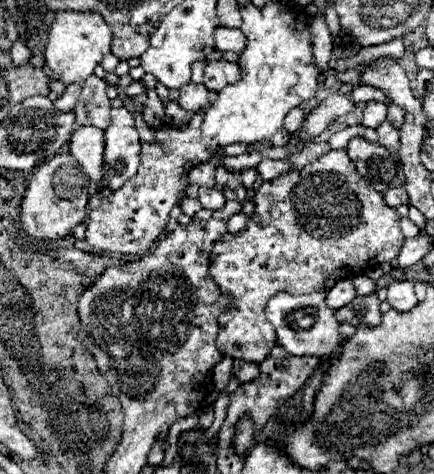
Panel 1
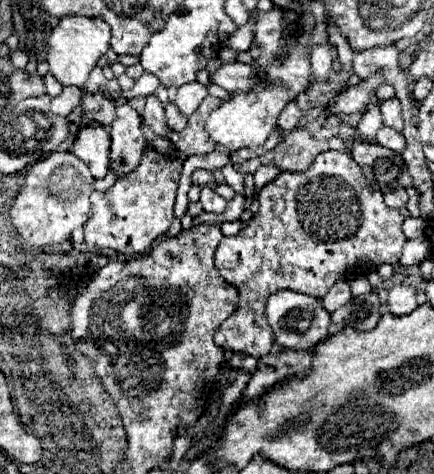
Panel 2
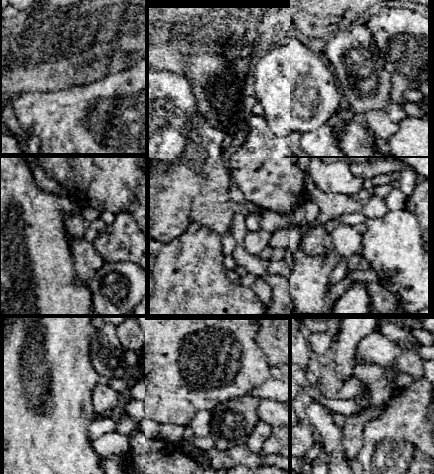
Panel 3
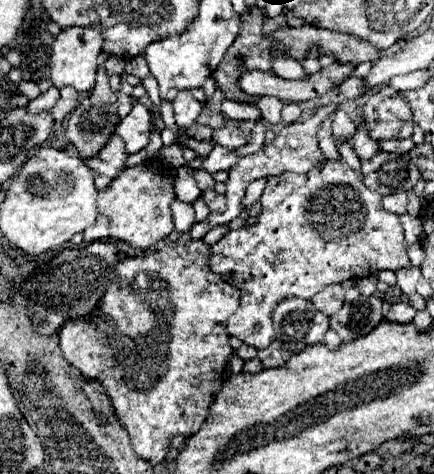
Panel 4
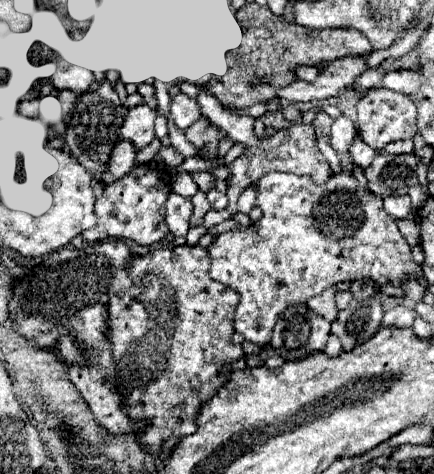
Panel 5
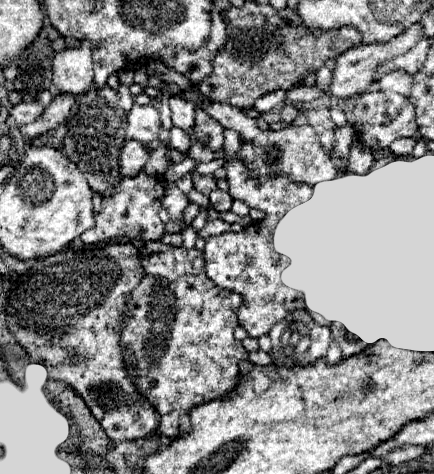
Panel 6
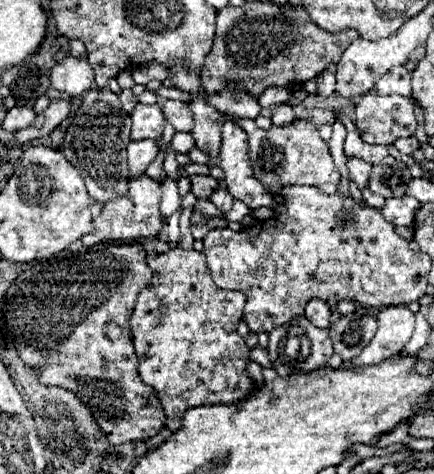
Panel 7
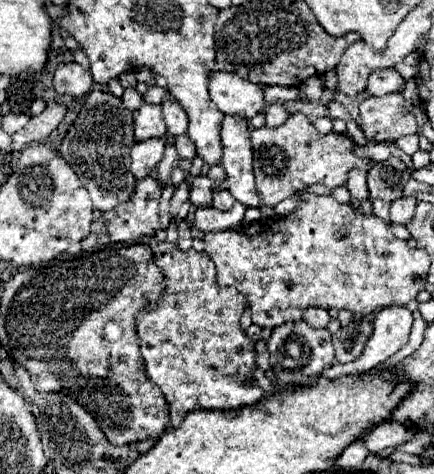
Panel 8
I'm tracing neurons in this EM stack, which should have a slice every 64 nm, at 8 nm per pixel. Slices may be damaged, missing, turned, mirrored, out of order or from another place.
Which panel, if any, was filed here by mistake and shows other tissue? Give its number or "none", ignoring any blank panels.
none

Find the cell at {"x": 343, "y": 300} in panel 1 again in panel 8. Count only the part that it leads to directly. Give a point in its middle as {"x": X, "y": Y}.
{"x": 318, "y": 317}

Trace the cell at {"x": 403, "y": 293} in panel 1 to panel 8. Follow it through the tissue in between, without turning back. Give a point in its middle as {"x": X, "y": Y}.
{"x": 393, "y": 326}

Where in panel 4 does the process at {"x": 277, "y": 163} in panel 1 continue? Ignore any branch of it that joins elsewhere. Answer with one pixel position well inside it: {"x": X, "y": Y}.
{"x": 254, "y": 193}

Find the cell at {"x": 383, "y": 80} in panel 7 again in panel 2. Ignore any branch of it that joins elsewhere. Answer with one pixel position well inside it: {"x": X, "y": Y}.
{"x": 427, "y": 63}

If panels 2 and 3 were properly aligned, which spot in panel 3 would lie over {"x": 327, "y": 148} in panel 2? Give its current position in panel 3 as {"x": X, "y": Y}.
{"x": 271, "y": 371}

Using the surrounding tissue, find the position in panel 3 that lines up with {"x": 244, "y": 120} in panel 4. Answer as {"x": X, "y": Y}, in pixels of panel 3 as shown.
{"x": 316, "y": 291}

